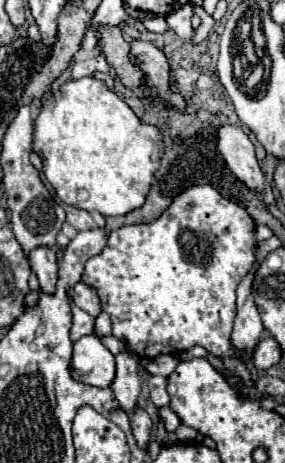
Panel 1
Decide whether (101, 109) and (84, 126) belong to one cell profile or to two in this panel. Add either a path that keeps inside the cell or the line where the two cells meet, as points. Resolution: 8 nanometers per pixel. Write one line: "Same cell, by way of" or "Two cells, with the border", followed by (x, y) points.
Same cell, by way of (92, 121)

